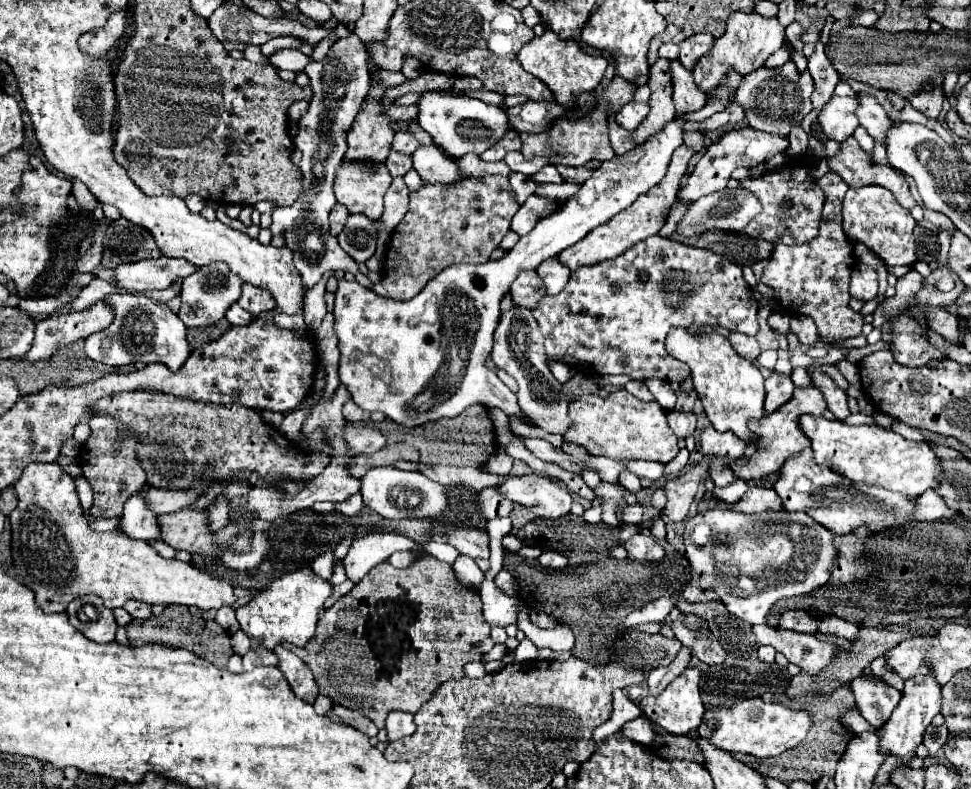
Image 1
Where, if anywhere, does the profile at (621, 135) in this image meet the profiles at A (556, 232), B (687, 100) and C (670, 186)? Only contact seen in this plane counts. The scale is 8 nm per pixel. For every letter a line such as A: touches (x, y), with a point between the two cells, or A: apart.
A: touches (627, 151)
B: apart
C: apart

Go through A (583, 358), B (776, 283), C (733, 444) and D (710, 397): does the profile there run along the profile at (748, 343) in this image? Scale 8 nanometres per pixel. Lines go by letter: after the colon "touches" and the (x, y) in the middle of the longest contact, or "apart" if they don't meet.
A: touches (743, 333)
B: apart
C: apart
D: touches (737, 352)

